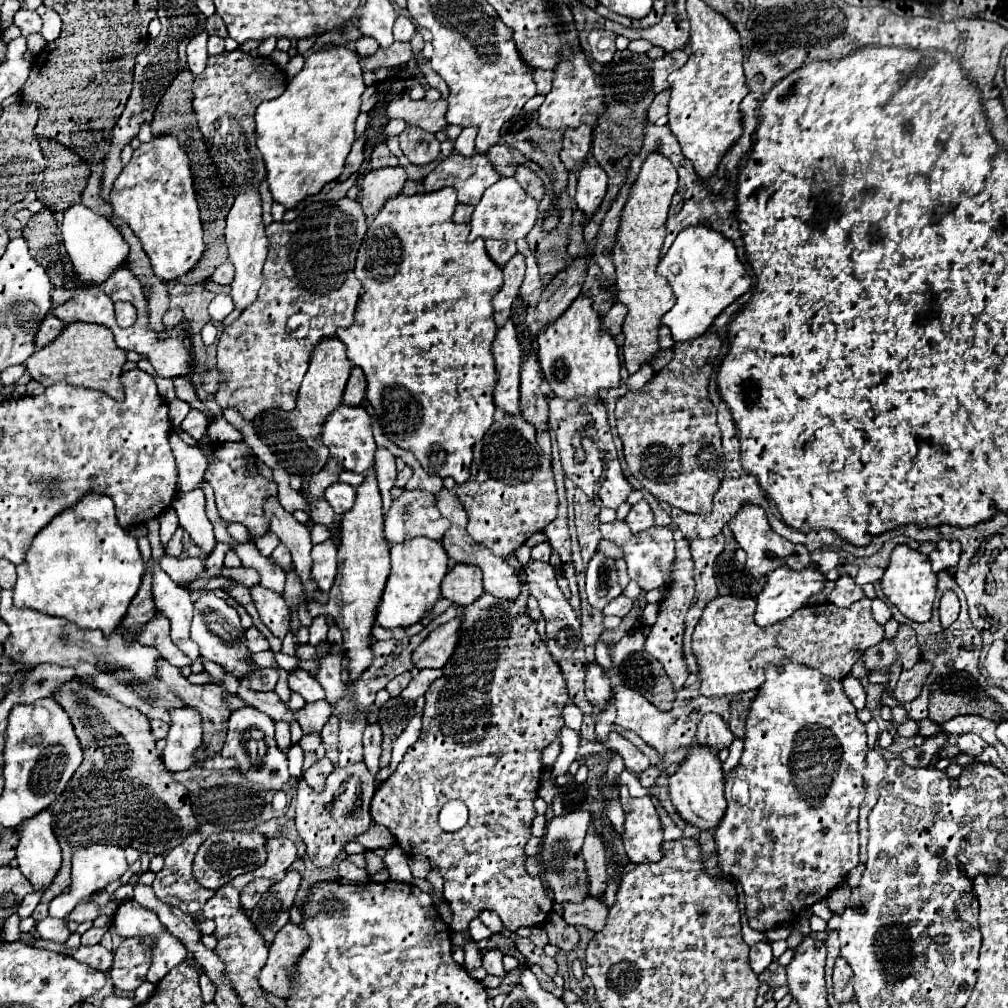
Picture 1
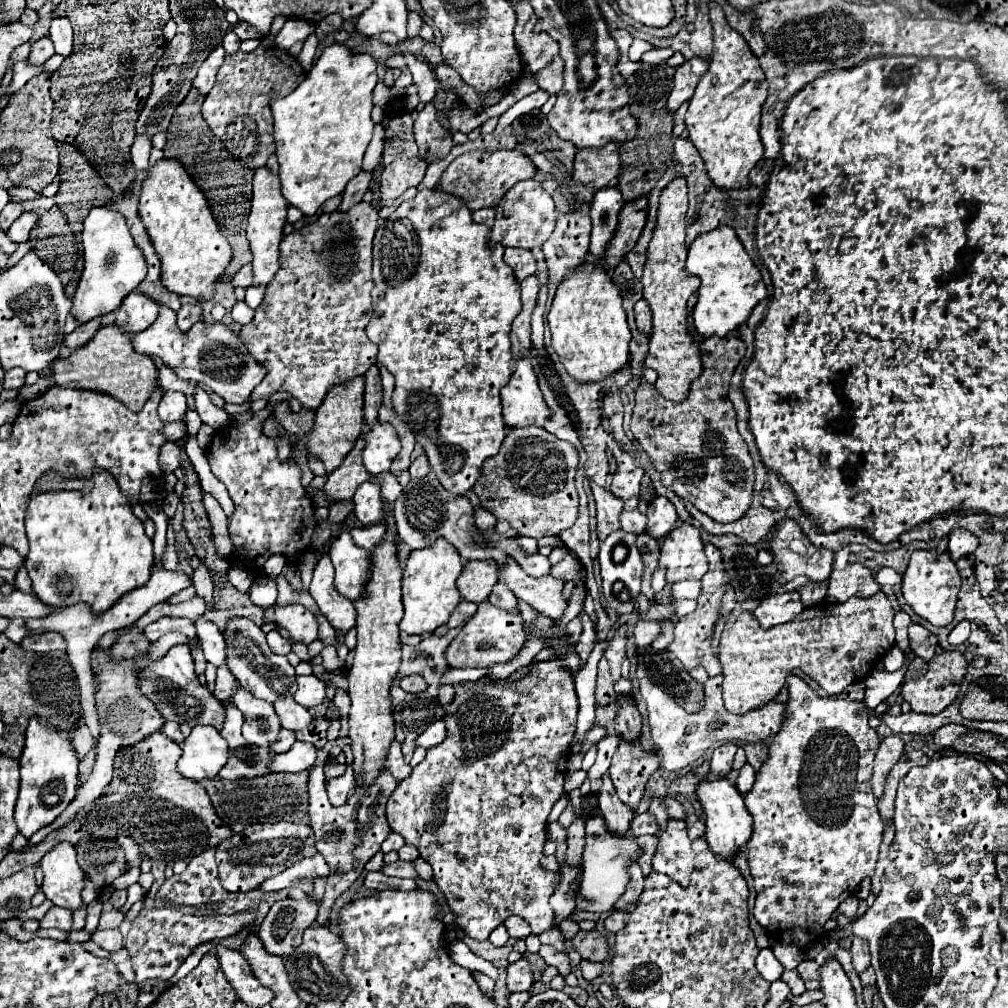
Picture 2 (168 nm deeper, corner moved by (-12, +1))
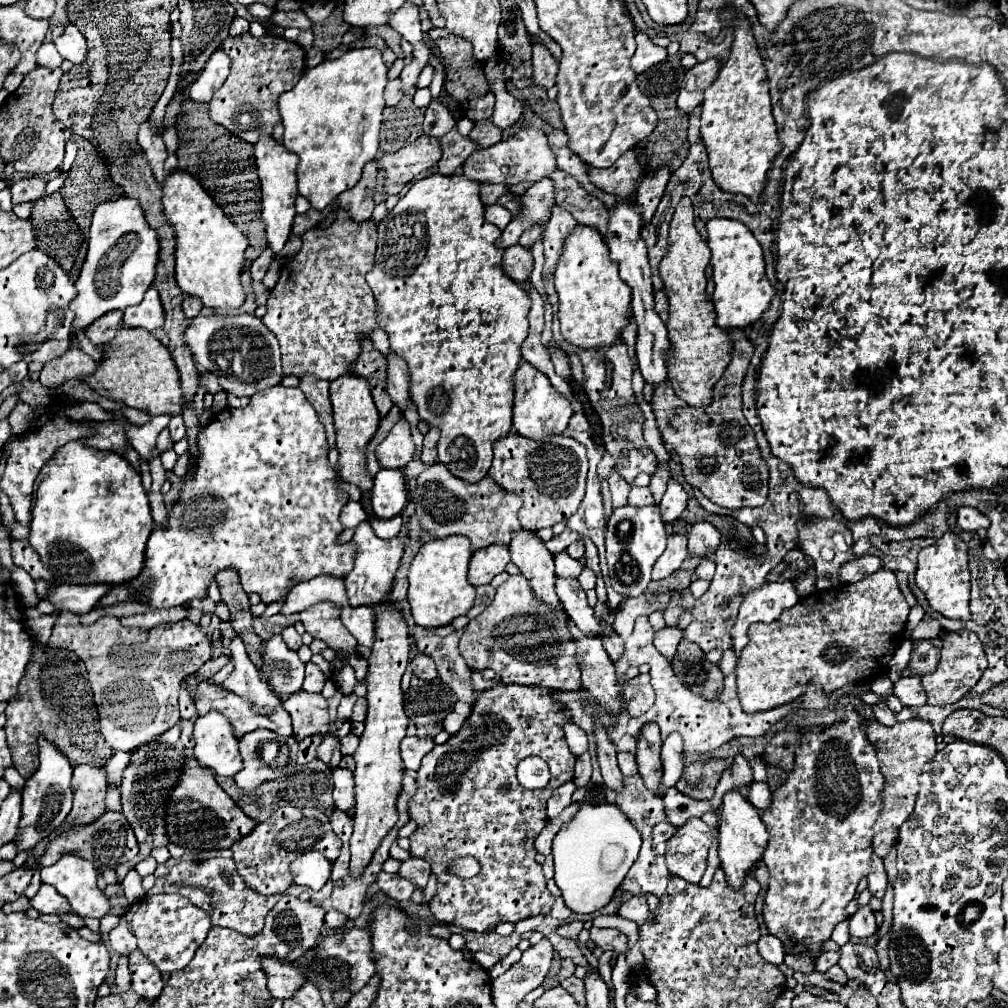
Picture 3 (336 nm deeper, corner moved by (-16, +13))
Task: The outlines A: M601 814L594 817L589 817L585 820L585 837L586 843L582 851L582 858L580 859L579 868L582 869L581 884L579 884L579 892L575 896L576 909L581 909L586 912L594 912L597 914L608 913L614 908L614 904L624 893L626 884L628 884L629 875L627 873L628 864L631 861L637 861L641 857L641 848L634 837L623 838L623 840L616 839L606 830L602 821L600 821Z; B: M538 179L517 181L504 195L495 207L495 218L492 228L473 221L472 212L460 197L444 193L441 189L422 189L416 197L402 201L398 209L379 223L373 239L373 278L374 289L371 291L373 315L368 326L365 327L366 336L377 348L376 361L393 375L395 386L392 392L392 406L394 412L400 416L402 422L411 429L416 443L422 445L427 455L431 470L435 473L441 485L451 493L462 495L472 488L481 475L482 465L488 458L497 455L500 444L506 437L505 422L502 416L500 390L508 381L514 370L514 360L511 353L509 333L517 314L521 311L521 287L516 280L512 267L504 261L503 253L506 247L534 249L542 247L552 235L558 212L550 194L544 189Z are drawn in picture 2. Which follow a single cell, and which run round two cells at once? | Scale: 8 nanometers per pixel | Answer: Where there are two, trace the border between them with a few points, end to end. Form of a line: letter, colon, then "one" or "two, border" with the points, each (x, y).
A: one
B: two, border (491, 228), (488, 233), (488, 243), (491, 246), (501, 245), (504, 248)

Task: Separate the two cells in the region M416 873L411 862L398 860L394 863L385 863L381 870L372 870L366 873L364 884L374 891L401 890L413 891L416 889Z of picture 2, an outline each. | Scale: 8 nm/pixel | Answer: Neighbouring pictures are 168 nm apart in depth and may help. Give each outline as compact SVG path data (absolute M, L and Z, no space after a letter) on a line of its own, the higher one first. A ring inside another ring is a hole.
M398 860L394 863L385 863L381 867L381 872L387 876L394 876L400 878L418 878L414 866L411 862Z
M381 870L368 871L363 885L376 892L384 890L413 891L417 888L415 878L387 876Z

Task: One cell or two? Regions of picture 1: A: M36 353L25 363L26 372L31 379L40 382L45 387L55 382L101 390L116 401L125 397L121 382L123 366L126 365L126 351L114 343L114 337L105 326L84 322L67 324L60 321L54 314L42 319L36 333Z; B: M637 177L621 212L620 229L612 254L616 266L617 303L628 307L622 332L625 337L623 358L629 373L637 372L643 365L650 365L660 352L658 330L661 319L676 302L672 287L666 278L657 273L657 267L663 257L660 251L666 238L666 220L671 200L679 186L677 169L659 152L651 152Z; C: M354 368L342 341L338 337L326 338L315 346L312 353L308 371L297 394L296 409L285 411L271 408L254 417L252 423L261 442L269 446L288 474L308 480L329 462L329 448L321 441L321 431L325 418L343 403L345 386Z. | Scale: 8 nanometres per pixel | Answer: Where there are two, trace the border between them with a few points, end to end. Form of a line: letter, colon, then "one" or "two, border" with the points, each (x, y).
A: two, border (66, 325), (56, 337), (36, 351)
B: one
C: one

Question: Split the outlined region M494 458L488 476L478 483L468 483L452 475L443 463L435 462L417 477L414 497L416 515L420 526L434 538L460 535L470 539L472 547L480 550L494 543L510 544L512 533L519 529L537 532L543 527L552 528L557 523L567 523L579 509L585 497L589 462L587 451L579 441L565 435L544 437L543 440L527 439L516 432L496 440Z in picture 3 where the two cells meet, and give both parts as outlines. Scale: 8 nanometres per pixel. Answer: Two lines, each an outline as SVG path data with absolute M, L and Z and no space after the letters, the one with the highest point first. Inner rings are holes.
M516 432L508 437L496 440L493 445L494 458L488 476L497 481L503 489L516 492L522 500L519 521L522 527L531 532L537 532L543 527L552 528L557 523L567 523L570 517L579 509L585 497L589 462L587 451L579 441L565 435L544 437L543 440L527 439Z
M435 462L417 476L414 497L416 515L420 526L434 538L460 535L470 539L472 547L480 550L494 543L510 544L512 533L523 529L519 521L522 500L516 492L503 489L492 477L484 477L478 483L468 483L452 475L443 463Z

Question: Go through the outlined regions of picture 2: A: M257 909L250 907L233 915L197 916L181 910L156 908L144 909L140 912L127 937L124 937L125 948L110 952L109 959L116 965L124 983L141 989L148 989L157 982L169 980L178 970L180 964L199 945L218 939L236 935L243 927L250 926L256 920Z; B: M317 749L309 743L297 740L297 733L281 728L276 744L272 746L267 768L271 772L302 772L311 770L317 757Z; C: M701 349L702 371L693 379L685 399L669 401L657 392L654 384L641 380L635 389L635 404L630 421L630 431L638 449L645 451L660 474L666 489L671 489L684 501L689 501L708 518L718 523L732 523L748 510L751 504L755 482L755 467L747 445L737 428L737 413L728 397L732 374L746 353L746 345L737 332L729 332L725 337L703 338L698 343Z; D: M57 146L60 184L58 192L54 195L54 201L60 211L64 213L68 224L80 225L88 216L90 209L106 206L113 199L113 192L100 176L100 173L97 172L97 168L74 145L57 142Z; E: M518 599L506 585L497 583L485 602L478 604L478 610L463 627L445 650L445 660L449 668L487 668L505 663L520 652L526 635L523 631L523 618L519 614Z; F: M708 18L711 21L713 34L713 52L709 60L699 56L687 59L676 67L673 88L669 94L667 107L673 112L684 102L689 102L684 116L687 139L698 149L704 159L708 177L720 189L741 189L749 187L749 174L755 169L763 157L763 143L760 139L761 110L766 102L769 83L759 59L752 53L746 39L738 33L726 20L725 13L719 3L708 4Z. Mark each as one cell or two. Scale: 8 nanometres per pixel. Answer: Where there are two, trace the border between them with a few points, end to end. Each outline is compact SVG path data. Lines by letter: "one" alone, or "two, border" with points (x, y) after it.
A: two, border (125, 948), (129, 954), (134, 974), (132, 976), (132, 984)
B: two, border (297, 740), (284, 752), (272, 753)
C: one
D: one
E: two, border (486, 601), (498, 607), (518, 612)
F: two, border (708, 61), (708, 66), (696, 82), (689, 101)

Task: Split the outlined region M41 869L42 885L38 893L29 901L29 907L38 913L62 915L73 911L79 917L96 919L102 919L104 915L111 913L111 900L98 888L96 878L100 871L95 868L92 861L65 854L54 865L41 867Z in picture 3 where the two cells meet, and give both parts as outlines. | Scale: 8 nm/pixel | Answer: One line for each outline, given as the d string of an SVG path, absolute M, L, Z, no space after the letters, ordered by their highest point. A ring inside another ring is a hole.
M65 854L54 865L41 867L41 869L41 883L50 885L56 892L60 893L61 897L65 897L71 911L79 917L102 919L104 915L111 913L111 900L104 895L104 891L98 888L96 878L100 871L95 868L92 861L76 855Z
M42 884L39 888L38 893L30 899L29 907L41 914L56 913L62 915L71 911L68 900L61 897L60 893L56 892L50 885Z

